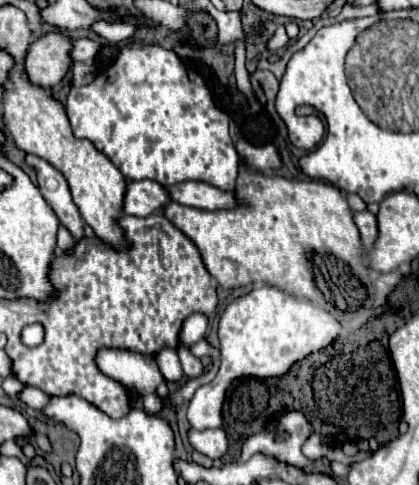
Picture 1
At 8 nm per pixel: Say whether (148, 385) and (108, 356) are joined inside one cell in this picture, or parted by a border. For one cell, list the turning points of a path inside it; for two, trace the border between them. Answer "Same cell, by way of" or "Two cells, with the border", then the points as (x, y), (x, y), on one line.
Same cell, by way of (130, 368)

